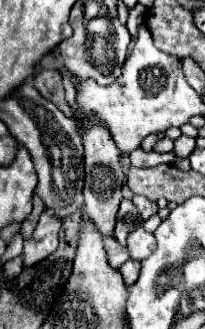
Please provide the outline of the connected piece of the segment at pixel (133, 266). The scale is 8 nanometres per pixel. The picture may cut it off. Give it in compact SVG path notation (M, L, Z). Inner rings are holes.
M126 261L122 267L120 267L120 273L126 281L126 285L134 285L136 283L136 277L140 275L140 263L138 261Z

